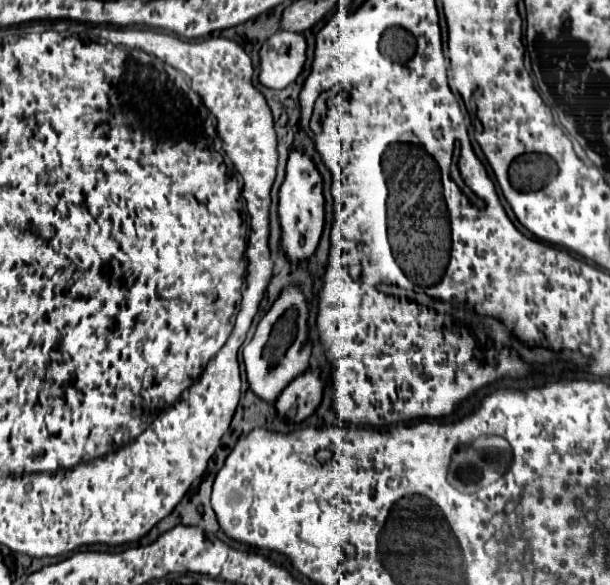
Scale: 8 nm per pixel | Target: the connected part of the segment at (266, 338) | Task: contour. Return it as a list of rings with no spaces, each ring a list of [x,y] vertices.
[[[286,287],[274,301],[272,309],[262,317],[252,341],[244,347],[246,377],[252,393],[268,403],[274,403],[286,385],[302,375],[310,363],[308,343],[308,303],[298,287]]]

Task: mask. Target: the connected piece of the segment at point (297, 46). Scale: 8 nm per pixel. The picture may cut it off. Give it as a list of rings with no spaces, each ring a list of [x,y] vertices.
[[[278,31],[260,49],[258,81],[268,89],[284,89],[302,71],[306,39],[300,33]]]

